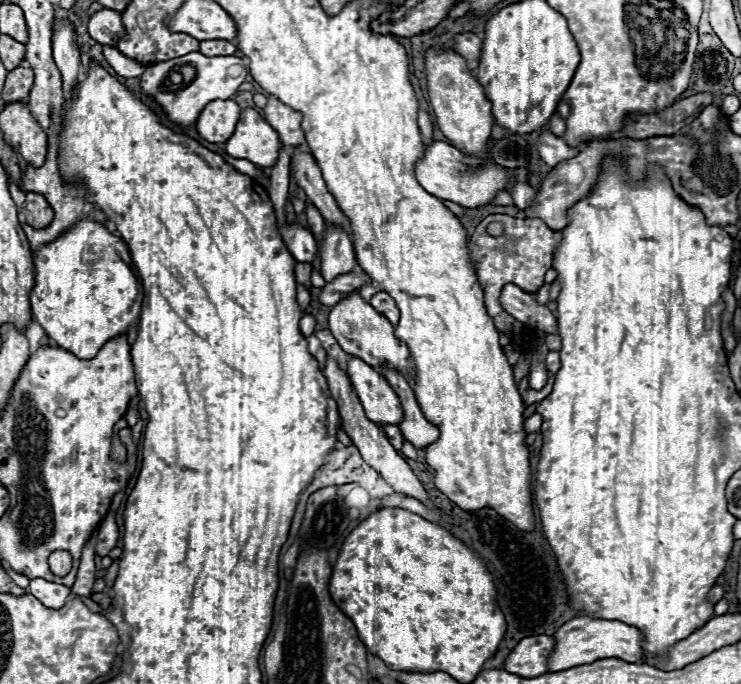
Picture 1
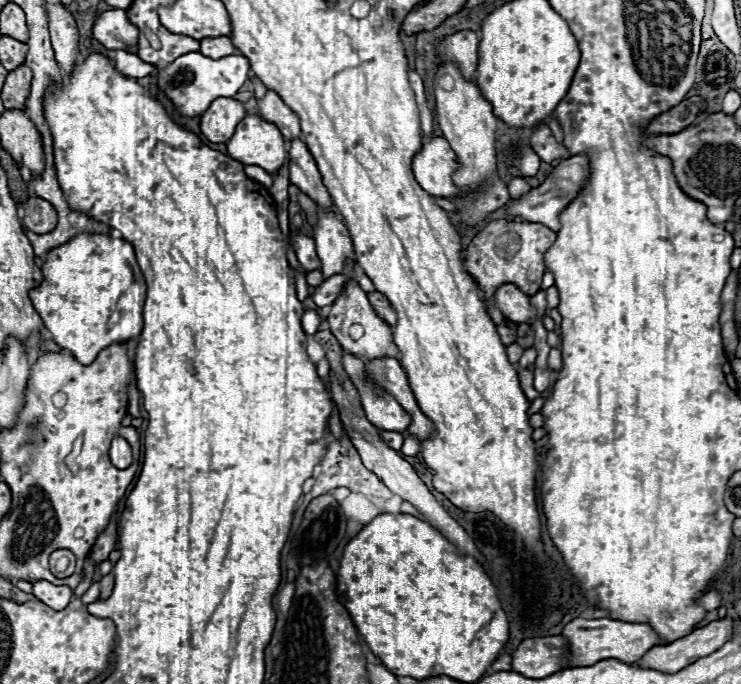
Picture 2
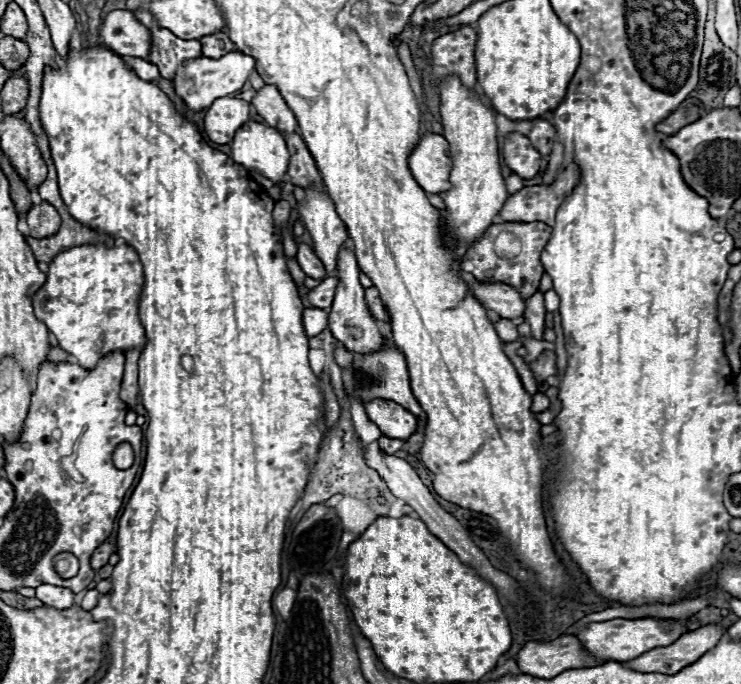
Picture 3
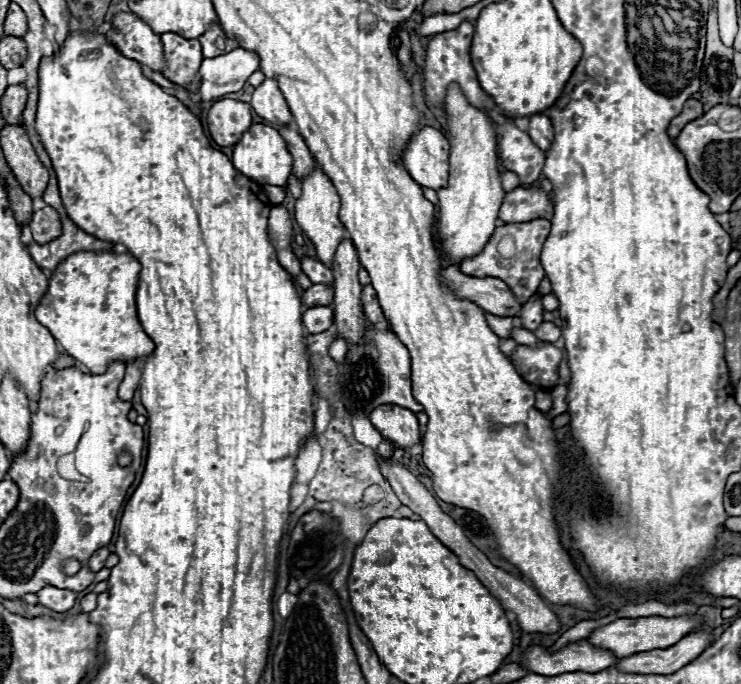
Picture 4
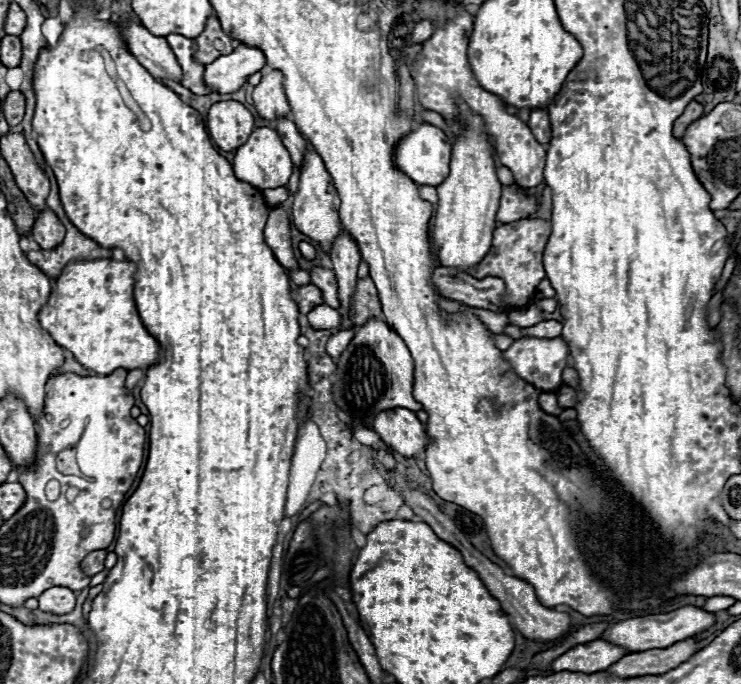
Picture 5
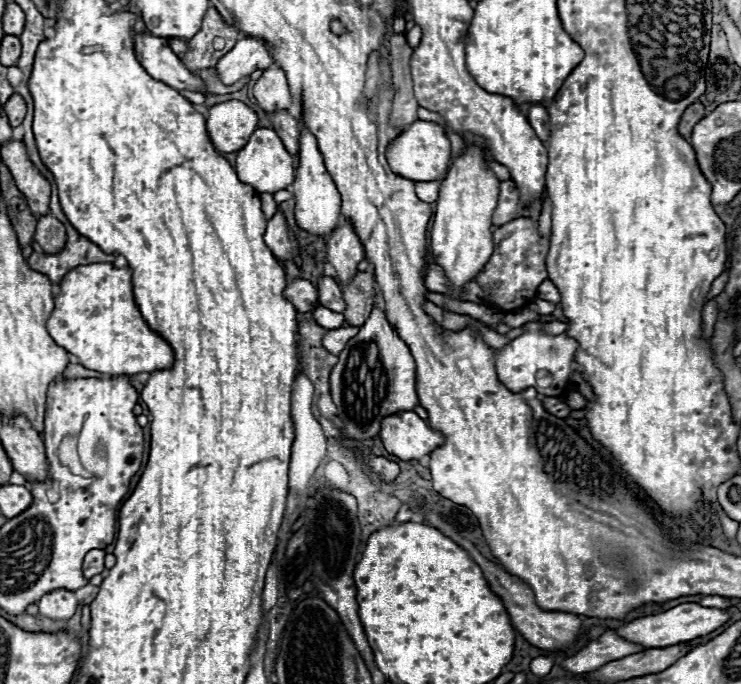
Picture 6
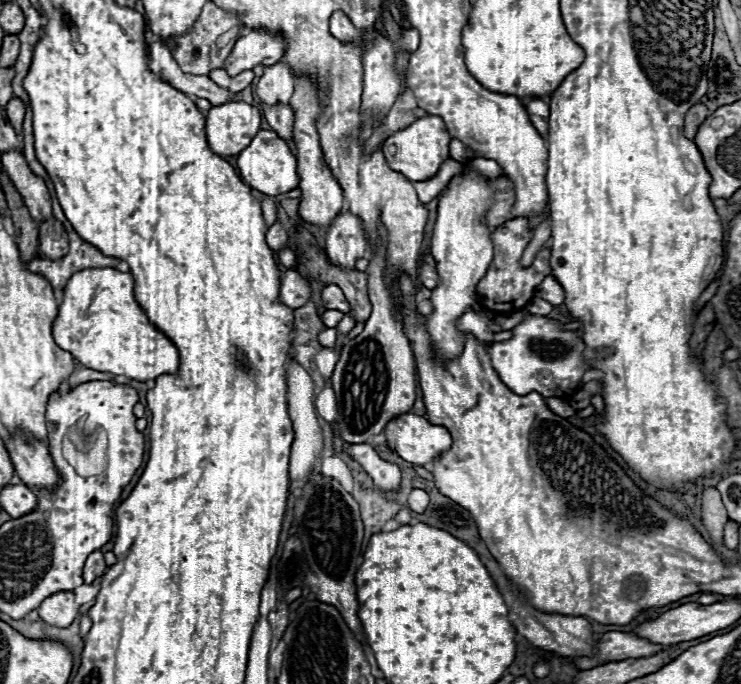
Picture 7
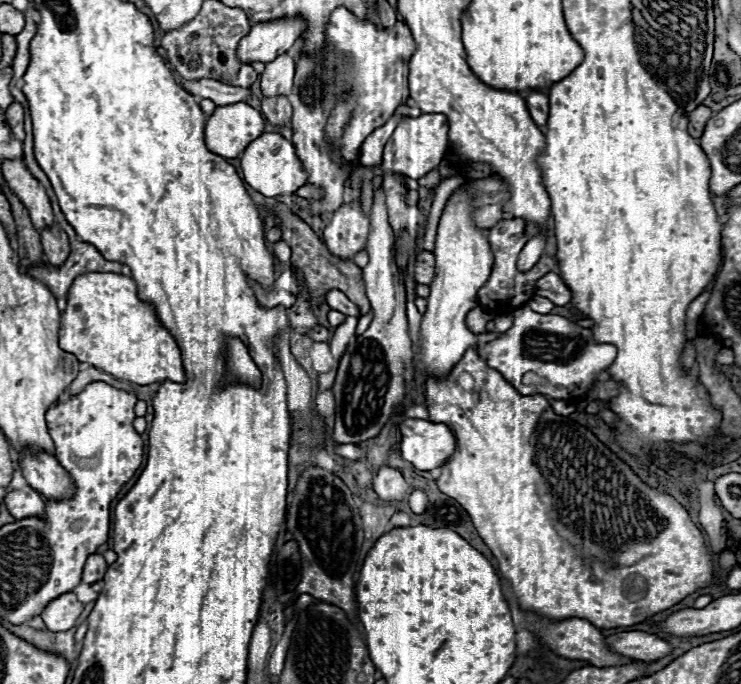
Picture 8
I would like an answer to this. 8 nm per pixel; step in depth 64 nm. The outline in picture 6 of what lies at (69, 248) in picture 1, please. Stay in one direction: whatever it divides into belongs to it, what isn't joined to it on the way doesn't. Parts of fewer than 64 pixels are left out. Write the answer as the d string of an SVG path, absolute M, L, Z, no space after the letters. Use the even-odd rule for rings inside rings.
M88 264L70 270L64 280L60 282L62 296L54 298L54 312L46 322L50 336L56 340L58 346L68 350L70 354L78 356L80 364L88 370L96 370L102 374L112 376L136 376L136 374L152 374L156 370L172 368L174 352L170 344L156 334L146 320L142 318L134 296L132 296L132 270L130 268L116 268L114 264Z

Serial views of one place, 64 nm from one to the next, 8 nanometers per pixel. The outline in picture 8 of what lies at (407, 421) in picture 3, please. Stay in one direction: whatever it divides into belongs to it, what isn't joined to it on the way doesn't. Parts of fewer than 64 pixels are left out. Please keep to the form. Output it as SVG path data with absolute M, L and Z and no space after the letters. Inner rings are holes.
M404 418L400 422L402 458L416 470L434 470L444 466L454 454L454 434L444 424L420 418Z

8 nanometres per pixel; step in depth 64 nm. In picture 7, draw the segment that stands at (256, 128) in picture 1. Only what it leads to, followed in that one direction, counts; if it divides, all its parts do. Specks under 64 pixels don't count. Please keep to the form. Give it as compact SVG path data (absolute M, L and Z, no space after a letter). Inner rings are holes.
M260 130L248 148L244 148L238 156L238 170L242 180L262 192L264 196L278 196L290 192L300 184L300 176L296 172L296 158L284 138L280 138L272 130Z

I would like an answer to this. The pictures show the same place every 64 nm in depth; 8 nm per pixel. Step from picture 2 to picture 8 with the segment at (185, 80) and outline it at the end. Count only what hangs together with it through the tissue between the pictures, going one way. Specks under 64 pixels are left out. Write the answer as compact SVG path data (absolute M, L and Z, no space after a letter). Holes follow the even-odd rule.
M302 16L280 18L268 22L256 22L248 36L238 46L238 58L242 64L252 64L254 60L270 62L276 56L290 50L290 46L308 28Z

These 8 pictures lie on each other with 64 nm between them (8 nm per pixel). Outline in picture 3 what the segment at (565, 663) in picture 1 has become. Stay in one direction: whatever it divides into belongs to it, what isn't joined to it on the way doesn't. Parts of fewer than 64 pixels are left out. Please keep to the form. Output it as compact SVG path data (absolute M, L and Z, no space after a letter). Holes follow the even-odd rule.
M614 618L614 620L608 620L608 622L588 624L586 628L582 628L576 634L576 638L596 658L626 662L626 660L632 660L632 658L636 658L636 656L640 656L640 654L644 654L644 652L648 652L652 648L674 644L684 632L688 632L686 624L680 624L676 620L656 620L656 618L626 620L626 618Z

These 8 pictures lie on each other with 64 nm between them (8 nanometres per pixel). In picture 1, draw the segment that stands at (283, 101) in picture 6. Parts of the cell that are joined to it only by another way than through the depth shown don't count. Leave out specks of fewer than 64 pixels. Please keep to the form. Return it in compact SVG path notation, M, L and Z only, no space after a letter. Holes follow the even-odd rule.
M268 96L268 104L264 106L264 118L268 124L280 134L284 146L298 146L304 144L304 132L300 128L302 114L292 110L290 106L282 104L276 96Z

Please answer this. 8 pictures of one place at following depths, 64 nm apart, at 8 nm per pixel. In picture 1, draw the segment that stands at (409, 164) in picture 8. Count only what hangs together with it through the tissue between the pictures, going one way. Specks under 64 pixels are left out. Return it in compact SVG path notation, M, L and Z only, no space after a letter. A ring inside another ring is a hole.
M434 140L430 146L426 146L424 156L416 164L416 178L426 192L430 192L432 196L440 200L450 200L464 208L480 208L488 204L496 196L498 190L504 190L508 186L508 176L498 166L494 166L490 160L486 160L482 168L474 172L476 162L478 160L466 158L462 152L458 152L448 142Z

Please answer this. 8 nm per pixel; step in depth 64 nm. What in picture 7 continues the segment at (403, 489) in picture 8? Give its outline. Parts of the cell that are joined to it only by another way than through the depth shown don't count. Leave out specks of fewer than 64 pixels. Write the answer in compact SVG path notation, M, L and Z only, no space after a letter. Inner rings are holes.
M352 444L352 446L348 446L346 452L364 468L364 472L372 478L374 486L382 494L400 490L402 478L400 478L398 466L384 462L370 444Z

